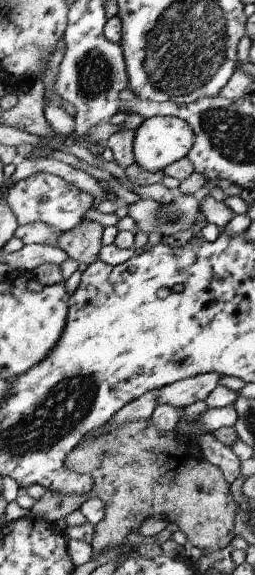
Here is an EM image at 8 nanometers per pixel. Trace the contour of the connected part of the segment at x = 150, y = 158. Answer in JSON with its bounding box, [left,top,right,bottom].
[131,116,193,172]

